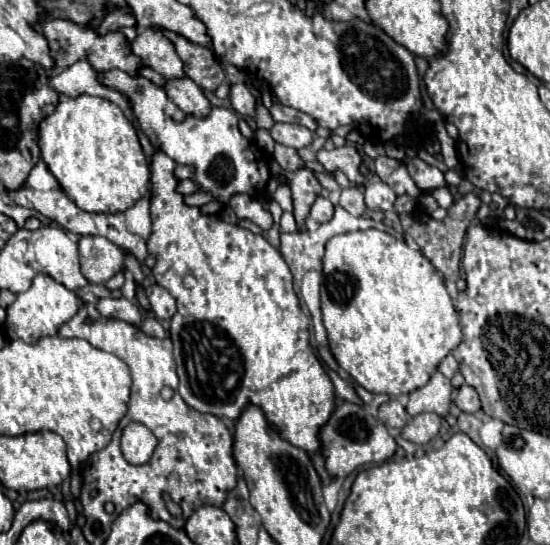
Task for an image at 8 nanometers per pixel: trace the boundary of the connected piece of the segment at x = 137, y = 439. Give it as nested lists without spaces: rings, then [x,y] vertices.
[[[130,422],[122,430],[122,454],[130,464],[144,464],[156,450],[156,436],[140,422]]]

